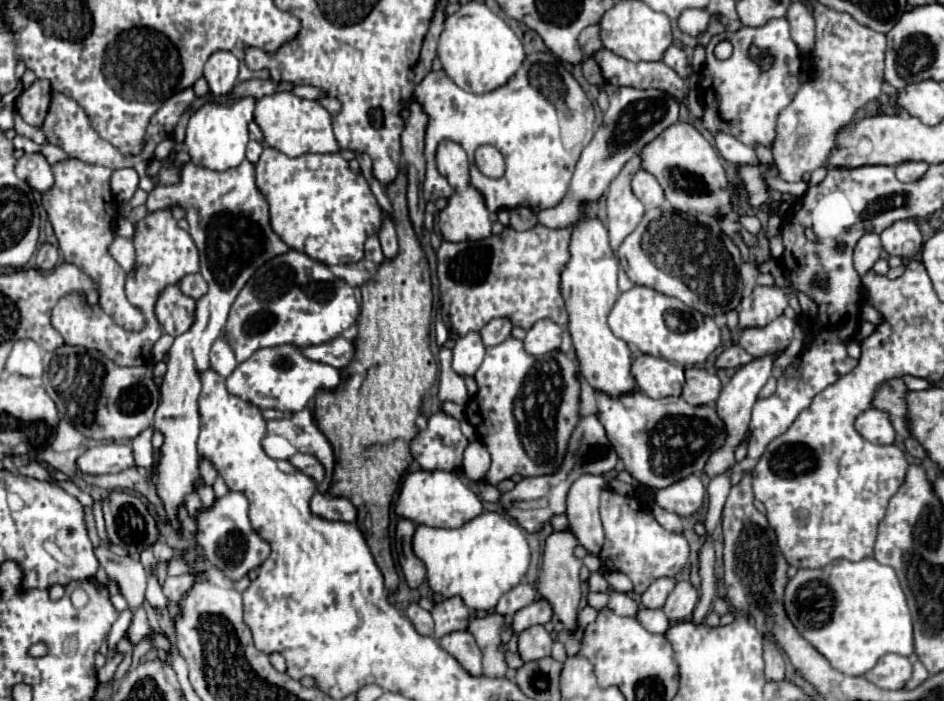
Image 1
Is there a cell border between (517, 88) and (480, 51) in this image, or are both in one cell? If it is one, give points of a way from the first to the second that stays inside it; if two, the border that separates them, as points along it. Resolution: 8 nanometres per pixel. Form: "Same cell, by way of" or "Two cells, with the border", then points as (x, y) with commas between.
Two cells, with the border (443, 69), (459, 88), (467, 92), (473, 92), (473, 94), (486, 94), (508, 83), (520, 70), (524, 62)

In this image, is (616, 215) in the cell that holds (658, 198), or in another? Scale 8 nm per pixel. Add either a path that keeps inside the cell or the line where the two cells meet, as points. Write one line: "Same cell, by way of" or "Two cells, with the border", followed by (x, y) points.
Two cells, with the border (642, 169), (639, 170), (639, 172), (637, 172), (635, 176), (633, 176), (632, 189), (634, 195), (645, 205), (646, 209)

